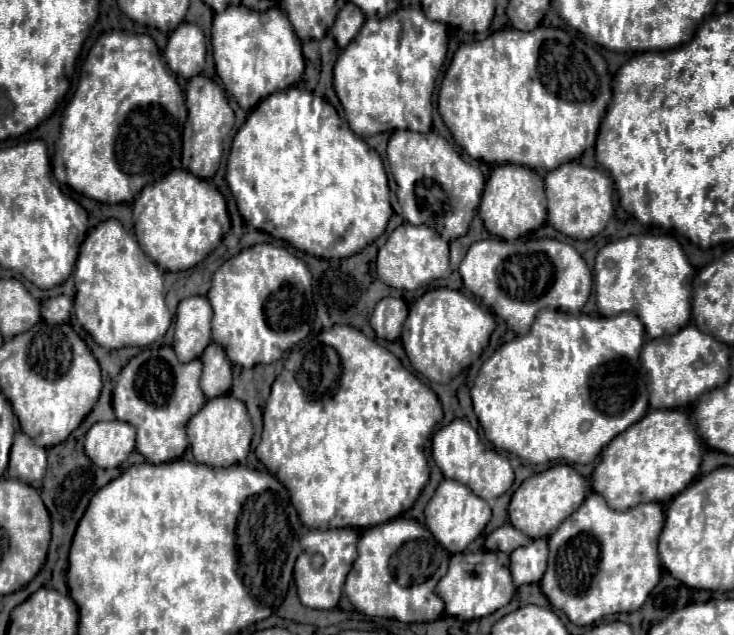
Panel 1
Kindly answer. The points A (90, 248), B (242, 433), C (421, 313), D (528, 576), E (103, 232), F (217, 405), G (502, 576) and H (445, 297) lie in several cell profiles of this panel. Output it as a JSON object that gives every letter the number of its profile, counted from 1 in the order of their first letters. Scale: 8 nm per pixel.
{"A":1,"B":2,"C":3,"D":4,"E":1,"F":2,"G":5,"H":3}

